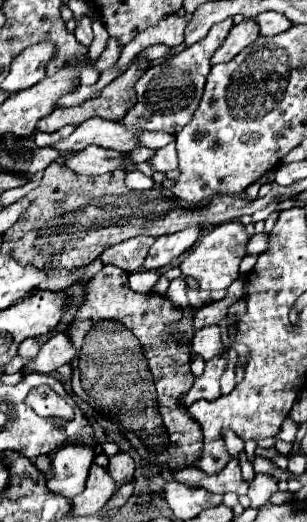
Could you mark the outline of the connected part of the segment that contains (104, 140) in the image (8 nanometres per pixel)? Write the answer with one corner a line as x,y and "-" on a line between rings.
87,119
67,139
61,139
51,147
63,153
77,153
83,151
87,145
97,145
103,149
129,153
139,147
137,143
139,135
141,135
139,129
127,129
123,123
113,123
105,119

